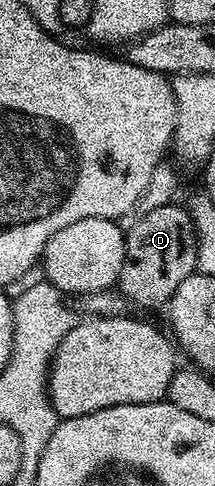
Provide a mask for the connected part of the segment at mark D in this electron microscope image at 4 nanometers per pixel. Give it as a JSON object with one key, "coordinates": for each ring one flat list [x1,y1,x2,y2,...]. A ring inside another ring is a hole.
{"coordinates":[[176,202,159,206,156,210,143,214,140,221,127,229,124,238,124,265,120,271,118,291,125,301,137,304,140,308,160,308,167,305,169,298,178,290,182,281,197,271,196,262,196,228,187,207,179,208]]}

